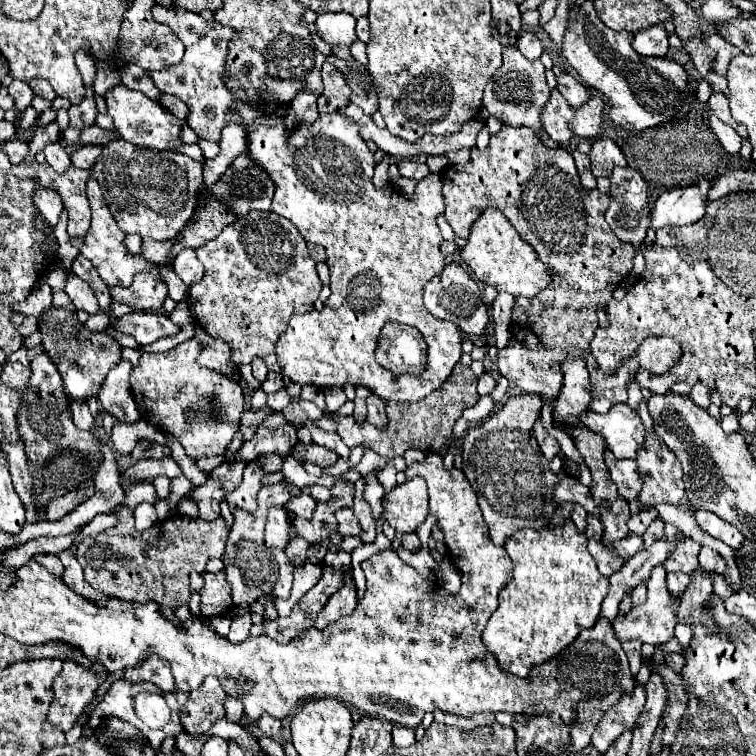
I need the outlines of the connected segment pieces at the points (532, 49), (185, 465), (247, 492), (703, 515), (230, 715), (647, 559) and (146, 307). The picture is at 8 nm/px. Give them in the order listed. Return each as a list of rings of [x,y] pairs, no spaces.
[[[522,33],[520,39],[518,39],[518,43],[516,43],[516,47],[530,61],[542,55],[542,43],[540,43],[540,39],[534,33]]]
[[[166,437],[166,441],[168,441],[168,447],[170,447],[170,455],[176,459],[176,463],[180,465],[180,469],[182,469],[182,473],[192,481],[192,485],[194,487],[200,487],[202,483],[206,483],[208,481],[208,473],[204,473],[198,465],[196,465],[196,461],[192,461],[188,455],[186,455],[186,451],[172,439],[172,437]]]
[[[260,457],[246,463],[242,483],[230,495],[226,495],[230,507],[242,507],[242,509],[254,513],[256,511],[256,493],[262,487],[262,477],[264,475],[268,475],[268,471],[260,463]]]
[[[696,511],[696,523],[700,525],[700,529],[704,533],[724,541],[732,549],[738,549],[742,545],[742,541],[744,541],[744,537],[740,535],[740,531],[736,531],[734,525],[730,525],[728,521],[720,519],[718,515],[714,515],[710,511]]]
[[[228,697],[228,699],[226,699],[226,719],[232,721],[232,723],[238,723],[240,717],[242,717],[242,713],[244,713],[242,703],[240,703],[238,699]]]
[[[665,523],[664,533],[666,539],[664,541],[656,541],[650,549],[642,549],[638,551],[634,557],[630,557],[620,571],[610,575],[610,591],[602,603],[602,611],[600,615],[606,619],[614,619],[618,613],[618,605],[624,597],[624,593],[632,591],[634,587],[638,587],[640,583],[646,583],[650,579],[650,573],[656,565],[662,565],[666,561],[666,557],[670,555],[674,541],[682,540],[685,535],[671,523]]]
[[[140,273],[134,283],[126,289],[110,287],[110,295],[114,301],[124,303],[134,311],[158,311],[168,291],[156,273]]]

